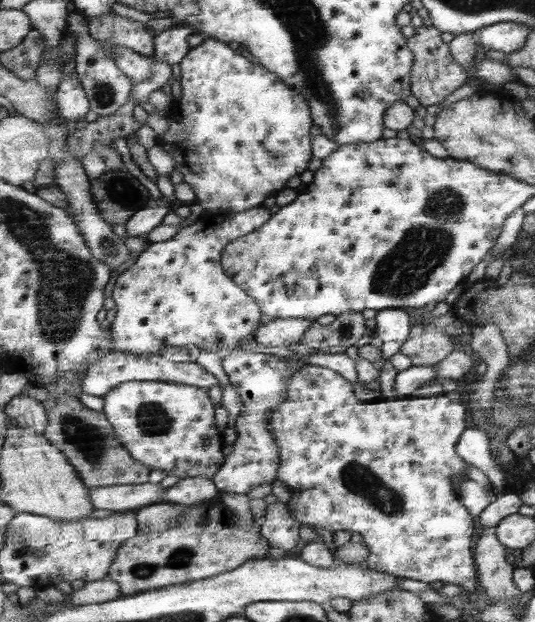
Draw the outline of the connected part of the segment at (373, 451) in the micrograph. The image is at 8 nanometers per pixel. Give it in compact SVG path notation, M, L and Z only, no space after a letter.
M302 363L299 370L290 380L289 396L287 400L278 407L273 409L271 419L268 420L270 433L274 433L276 444L280 447L280 470L278 470L278 480L284 481L290 487L292 500L290 500L289 508L292 517L299 522L310 525L314 531L316 528L322 528L335 531L348 530L352 533L359 533L364 537L364 543L370 548L371 555L368 559L369 569L376 570L380 573L394 575L398 578L409 578L416 581L424 581L426 583L434 583L434 581L442 581L443 583L455 583L463 587L460 596L464 596L465 600L474 599L474 591L476 591L476 583L478 583L479 575L477 563L475 561L475 549L472 549L474 543L474 528L478 526L477 519L470 515L470 511L464 507L464 503L458 499L456 489L452 487L452 481L457 477L466 477L464 460L458 456L458 441L466 432L468 427L468 411L462 405L455 395L441 393L433 396L410 396L407 398L383 399L374 402L362 401L355 392L354 384L348 381L341 373L318 365L310 365Z

